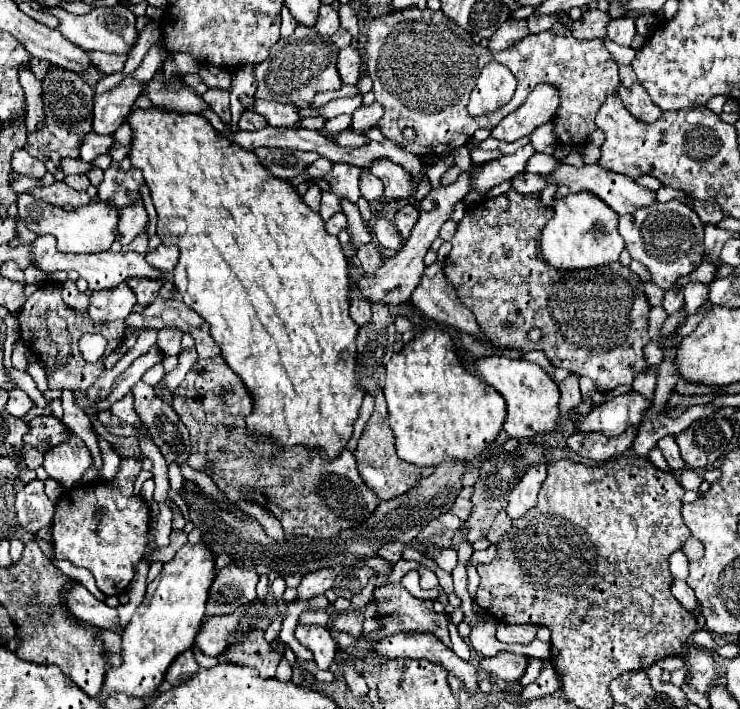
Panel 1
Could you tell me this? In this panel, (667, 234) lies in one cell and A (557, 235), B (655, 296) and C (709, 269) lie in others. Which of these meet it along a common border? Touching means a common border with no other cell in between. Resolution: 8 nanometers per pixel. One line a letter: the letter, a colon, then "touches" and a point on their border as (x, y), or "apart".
A: touches (620, 234)
B: touches (658, 285)
C: touches (688, 273)

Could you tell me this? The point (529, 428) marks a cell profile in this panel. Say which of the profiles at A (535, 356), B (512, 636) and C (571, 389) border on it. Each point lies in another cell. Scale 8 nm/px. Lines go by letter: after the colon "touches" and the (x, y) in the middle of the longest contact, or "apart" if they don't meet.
A: touches (538, 365)
B: apart
C: touches (559, 403)

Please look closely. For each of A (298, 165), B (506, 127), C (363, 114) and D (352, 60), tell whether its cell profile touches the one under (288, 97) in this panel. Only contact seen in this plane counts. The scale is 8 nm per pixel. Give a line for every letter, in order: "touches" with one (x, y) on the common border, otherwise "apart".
A: apart
B: apart
C: apart
D: touches (337, 69)

